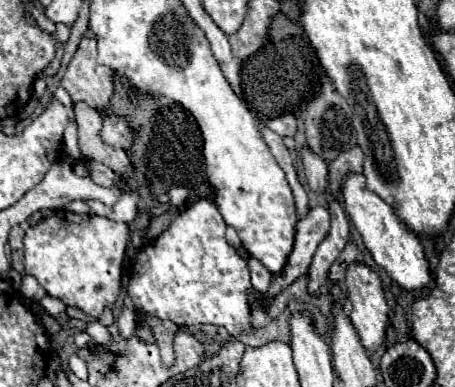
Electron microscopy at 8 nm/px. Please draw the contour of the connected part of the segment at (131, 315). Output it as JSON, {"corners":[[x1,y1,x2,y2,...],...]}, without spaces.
{"corners":[[126,295,126,297,124,297,124,313,122,313,120,319,118,319,120,337,128,339,128,335,134,333,134,327,136,327,136,313,134,313,134,305,130,303,130,297]]}

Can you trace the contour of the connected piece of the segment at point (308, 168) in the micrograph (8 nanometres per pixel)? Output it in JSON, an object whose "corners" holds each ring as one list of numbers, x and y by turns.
{"corners":[[304,147,302,149,302,165,304,165,308,187,314,193,324,193,326,177,328,177,328,163,322,157,314,155,308,147]]}

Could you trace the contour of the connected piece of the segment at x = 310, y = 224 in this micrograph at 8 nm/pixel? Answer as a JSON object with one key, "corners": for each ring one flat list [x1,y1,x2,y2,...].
{"corners":[[314,207,308,217,298,221,294,249,290,253,284,273,272,277,270,291,268,291,270,297,280,293,284,287,288,287,300,275,306,275,308,265,312,263,312,257,316,253,316,247,328,235,328,231,330,231,330,213,326,207]]}

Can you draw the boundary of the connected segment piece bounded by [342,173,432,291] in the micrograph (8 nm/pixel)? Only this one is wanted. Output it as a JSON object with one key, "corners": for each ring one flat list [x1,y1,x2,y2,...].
{"corners":[[350,173,342,185,342,197,344,197,346,213,350,215,358,233,362,235,366,249,372,253,374,261,392,277,392,281,396,281,404,291,426,289,432,277,430,277,430,265,424,255,422,243,412,231,408,231,400,223,394,209,366,187,364,175]]}

